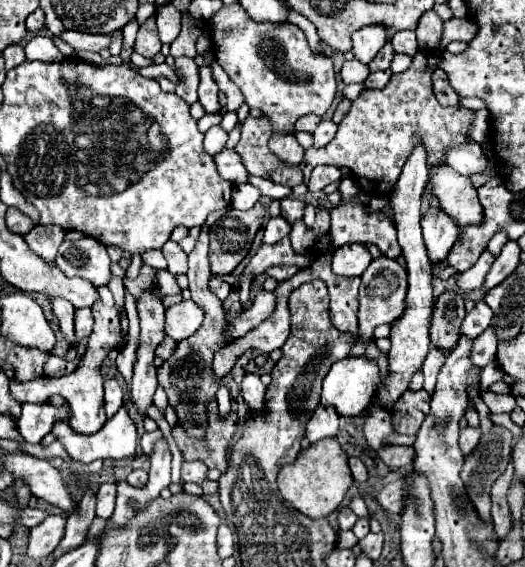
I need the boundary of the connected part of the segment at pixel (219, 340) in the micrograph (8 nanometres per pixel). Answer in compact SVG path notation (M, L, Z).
M204 224L200 228L200 236L196 240L196 246L190 254L188 254L188 280L190 280L190 292L192 292L192 300L202 308L204 312L204 322L202 326L196 330L196 334L192 334L190 338L182 340L174 352L174 356L170 360L166 360L162 364L162 368L158 370L158 384L164 386L166 394L168 394L168 402L176 408L178 412L178 420L184 426L184 430L188 432L188 436L202 440L204 432L206 432L206 404L212 396L216 396L218 386L222 384L220 380L214 378L212 372L212 358L216 354L216 350L224 348L224 330L226 330L226 314L222 310L222 302L208 290L208 280L212 276L210 266L208 266L208 224Z

